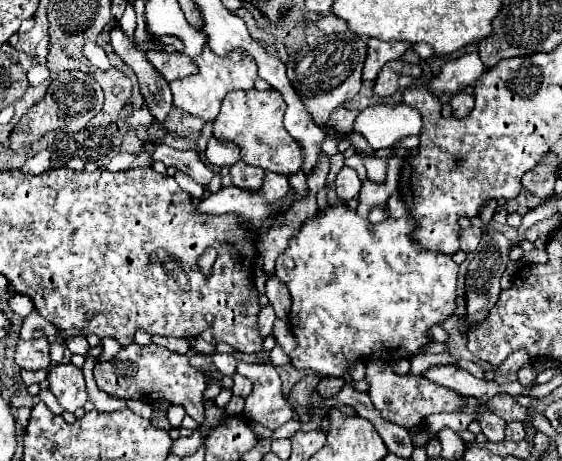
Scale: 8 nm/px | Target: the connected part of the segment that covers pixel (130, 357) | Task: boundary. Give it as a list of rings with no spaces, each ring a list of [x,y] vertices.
[[[131,343],[129,347],[121,349],[111,361],[97,363],[93,369],[97,387],[107,395],[117,395],[119,399],[139,399],[145,403],[159,403],[167,401],[173,405],[183,405],[187,415],[193,417],[199,425],[205,421],[203,415],[203,391],[205,391],[205,377],[197,369],[189,365],[187,355],[173,353],[159,345],[141,347]]]

